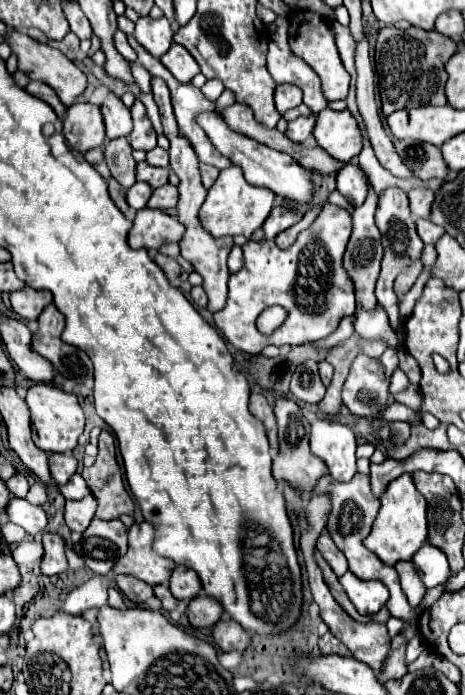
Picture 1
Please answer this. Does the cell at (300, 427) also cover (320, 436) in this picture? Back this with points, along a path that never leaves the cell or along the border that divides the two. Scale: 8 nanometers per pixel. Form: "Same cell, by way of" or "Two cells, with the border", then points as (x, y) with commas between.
Two cells, with the border (311, 420), (309, 445), (312, 454), (322, 459), (322, 462), (326, 464), (329, 475)

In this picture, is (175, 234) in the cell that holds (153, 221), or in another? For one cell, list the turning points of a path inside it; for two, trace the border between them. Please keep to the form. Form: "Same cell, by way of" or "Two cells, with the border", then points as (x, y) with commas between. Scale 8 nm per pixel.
Same cell, by way of (162, 230)

